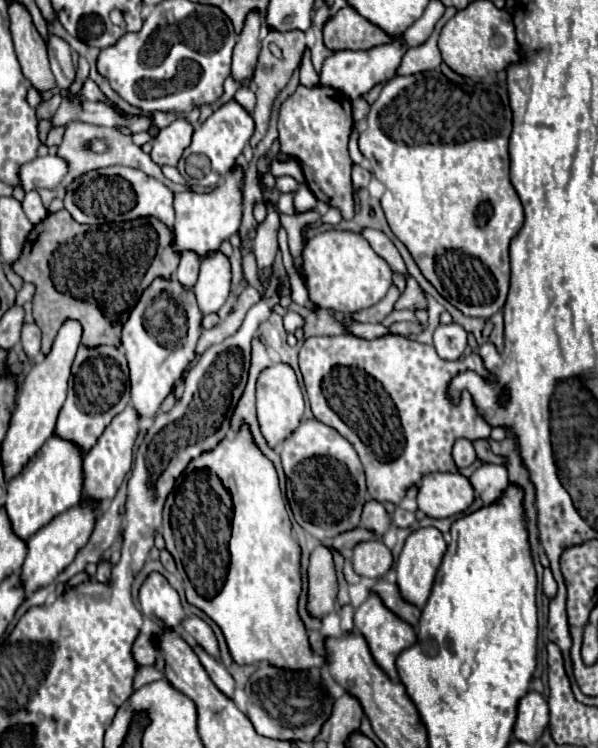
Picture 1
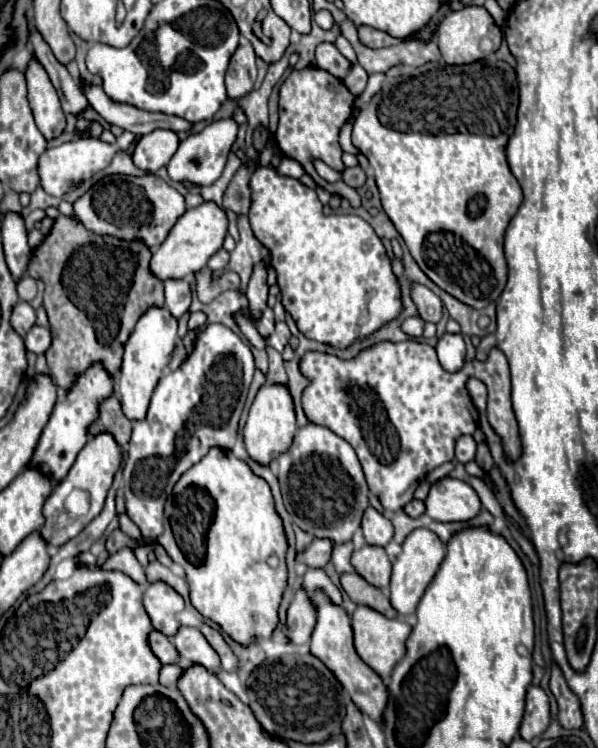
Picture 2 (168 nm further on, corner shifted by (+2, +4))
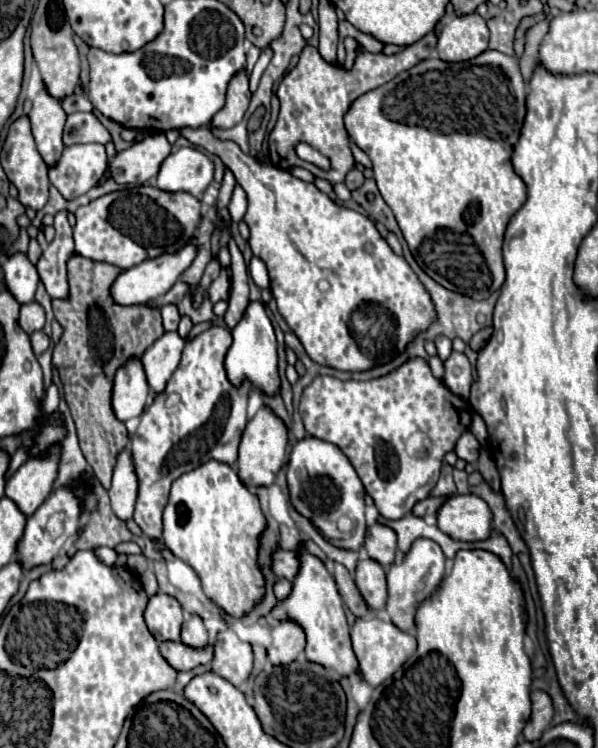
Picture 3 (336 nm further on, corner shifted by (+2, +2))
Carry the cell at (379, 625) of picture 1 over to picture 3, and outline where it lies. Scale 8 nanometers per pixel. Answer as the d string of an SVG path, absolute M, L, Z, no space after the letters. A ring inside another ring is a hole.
M358 618L350 630L350 636L352 636L354 654L358 658L358 670L372 688L388 680L416 652L416 638L412 634L402 632L392 622L380 618L370 618L370 620Z

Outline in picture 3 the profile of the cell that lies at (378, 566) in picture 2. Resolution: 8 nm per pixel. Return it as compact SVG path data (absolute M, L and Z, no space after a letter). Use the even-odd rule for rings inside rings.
M376 560L358 562L354 582L370 610L378 612L386 606L386 572Z

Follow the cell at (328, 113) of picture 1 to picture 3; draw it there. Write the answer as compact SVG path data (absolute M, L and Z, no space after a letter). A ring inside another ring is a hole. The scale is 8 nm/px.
M434 32L426 34L416 44L406 46L402 52L392 54L392 56L372 54L372 52L366 52L362 46L358 46L354 66L352 66L352 70L346 70L338 64L324 62L318 48L306 44L300 52L298 64L284 76L284 80L280 82L280 86L276 90L276 94L280 98L280 116L278 116L274 130L270 132L270 160L272 160L272 164L282 170L302 166L302 168L310 170L314 176L326 178L332 184L344 182L344 176L356 166L356 160L350 150L350 138L344 128L344 112L348 110L352 100L358 98L360 94L374 90L380 84L390 82L396 74L410 70L418 62L426 60L430 56L432 48L436 48ZM298 142L306 142L306 144L314 146L322 156L326 156L330 160L330 170L322 170L318 166L312 166L310 162L300 160L294 152L294 146Z

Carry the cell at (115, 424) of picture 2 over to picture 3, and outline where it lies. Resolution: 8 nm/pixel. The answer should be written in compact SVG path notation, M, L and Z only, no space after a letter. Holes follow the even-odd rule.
M74 254L68 260L70 298L52 300L54 316L64 328L60 342L54 348L54 366L60 372L66 402L70 406L80 448L98 482L108 490L116 456L126 448L126 426L114 416L112 406L96 406L96 396L106 398L112 390L114 374L132 356L142 356L144 350L164 334L158 310L146 306L118 306L110 298L110 286L122 270L106 262L92 262Z

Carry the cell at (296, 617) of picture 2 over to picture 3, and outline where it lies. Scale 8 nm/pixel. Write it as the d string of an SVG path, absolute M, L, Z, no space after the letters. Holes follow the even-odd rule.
M286 620L276 626L272 626L272 644L268 648L268 660L274 666L286 666L288 662L294 662L306 646L306 638L300 626Z

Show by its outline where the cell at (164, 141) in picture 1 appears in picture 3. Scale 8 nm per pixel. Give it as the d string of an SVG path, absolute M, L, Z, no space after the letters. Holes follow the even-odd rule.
M150 134L134 146L118 152L108 162L108 170L118 184L144 184L158 174L160 164L170 152L172 146L164 134Z

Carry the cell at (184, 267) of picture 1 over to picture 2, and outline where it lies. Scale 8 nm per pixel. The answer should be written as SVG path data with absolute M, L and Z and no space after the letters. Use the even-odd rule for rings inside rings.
M166 280L164 282L164 292L166 292L166 308L180 318L192 302L192 284L186 280Z

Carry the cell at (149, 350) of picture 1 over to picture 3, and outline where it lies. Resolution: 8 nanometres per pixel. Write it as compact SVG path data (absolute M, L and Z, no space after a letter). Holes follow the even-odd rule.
M140 358L128 360L114 376L112 382L112 410L118 420L140 416L146 408L150 388Z

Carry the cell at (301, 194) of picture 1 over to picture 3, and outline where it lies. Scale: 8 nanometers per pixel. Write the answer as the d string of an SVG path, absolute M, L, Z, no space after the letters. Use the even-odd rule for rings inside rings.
M206 126L196 130L184 128L182 136L192 144L220 156L222 162L234 172L236 182L244 188L248 196L244 220L250 226L250 248L254 256L264 260L268 268L270 290L276 298L278 312L316 364L346 372L372 370L374 366L386 364L394 356L402 354L418 334L426 332L436 322L436 308L430 294L424 290L424 284L418 280L404 256L398 256L386 244L368 216L336 204L312 182L298 180L288 170L258 164L234 142L222 142L214 138ZM354 316L360 316L360 346L352 336Z

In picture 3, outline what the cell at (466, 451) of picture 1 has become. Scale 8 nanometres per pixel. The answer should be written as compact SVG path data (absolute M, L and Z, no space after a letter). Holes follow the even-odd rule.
M464 432L460 436L460 440L456 442L454 452L458 454L458 458L474 464L478 460L478 440L476 440L476 436L472 432Z

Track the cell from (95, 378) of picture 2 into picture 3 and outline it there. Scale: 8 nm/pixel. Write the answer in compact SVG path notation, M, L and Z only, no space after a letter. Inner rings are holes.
M52 446L46 458L26 460L6 482L4 496L12 498L24 516L32 516L52 492L52 484L58 474L60 452L60 446Z

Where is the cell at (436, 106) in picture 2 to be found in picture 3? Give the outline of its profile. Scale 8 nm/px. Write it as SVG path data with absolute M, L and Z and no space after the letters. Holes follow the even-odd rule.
M484 50L480 56L466 60L466 62L456 62L456 64L444 62L438 58L428 58L420 64L416 64L412 70L400 72L384 86L378 86L376 90L370 90L370 92L364 92L360 98L356 98L352 102L352 106L348 108L348 112L344 116L344 124L346 124L346 130L352 138L352 142L360 150L364 150L368 154L368 158L372 160L372 170L374 170L378 190L384 196L390 210L394 212L398 226L400 226L400 230L410 246L410 252L416 258L416 262L420 264L420 268L430 278L434 278L438 284L442 284L444 288L458 292L458 294L464 294L464 296L470 296L474 300L488 298L492 292L500 290L504 284L504 262L502 262L504 230L506 230L508 220L526 202L526 184L514 172L512 160L510 160L514 144L518 142L518 136L520 136L520 130L524 124L524 116L526 116L526 84L520 76L518 62L516 62L516 58L500 54L496 50Z

